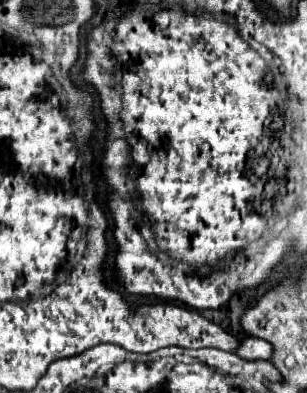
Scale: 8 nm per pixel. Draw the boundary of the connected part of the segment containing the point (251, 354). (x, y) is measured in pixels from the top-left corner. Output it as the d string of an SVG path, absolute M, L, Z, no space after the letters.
M244 338L238 348L238 356L246 360L272 360L272 344L260 338Z

